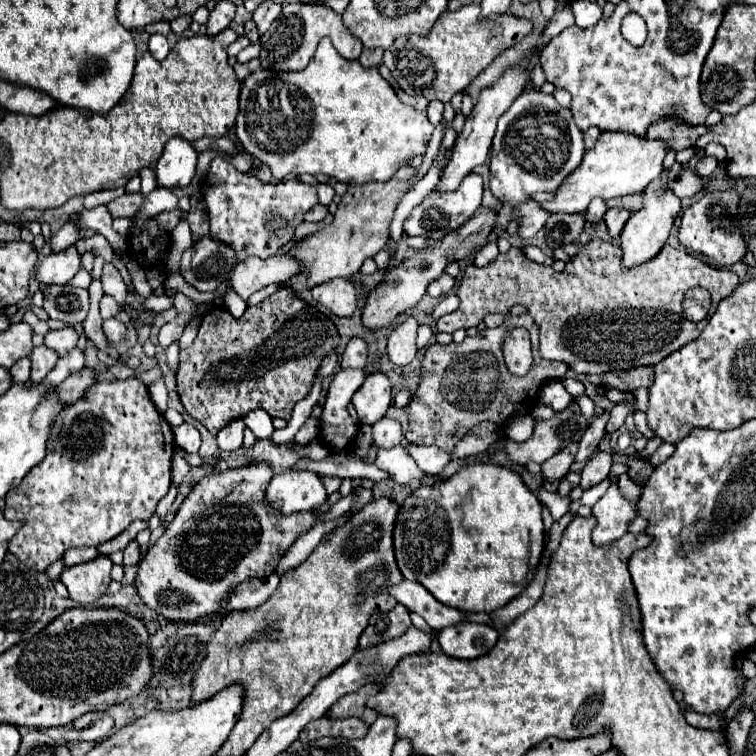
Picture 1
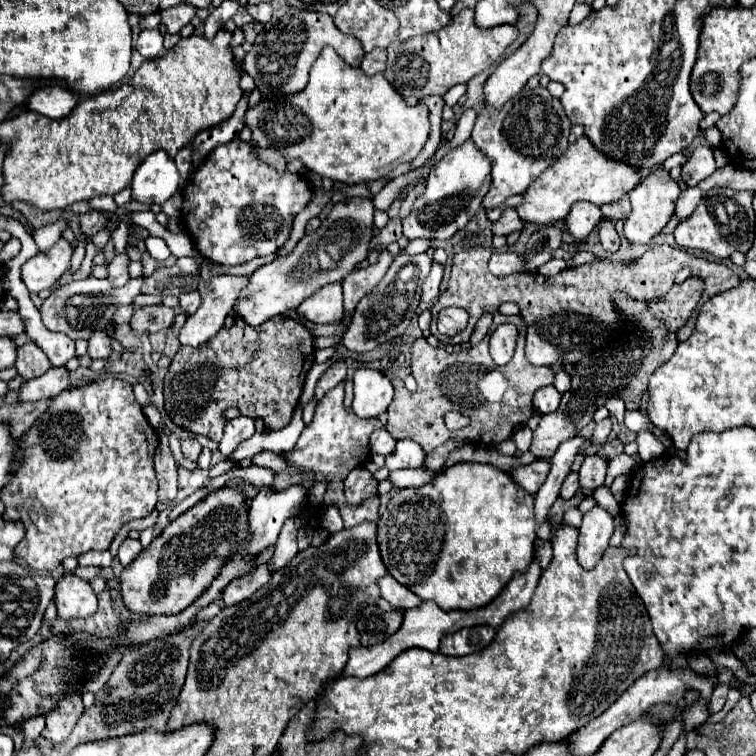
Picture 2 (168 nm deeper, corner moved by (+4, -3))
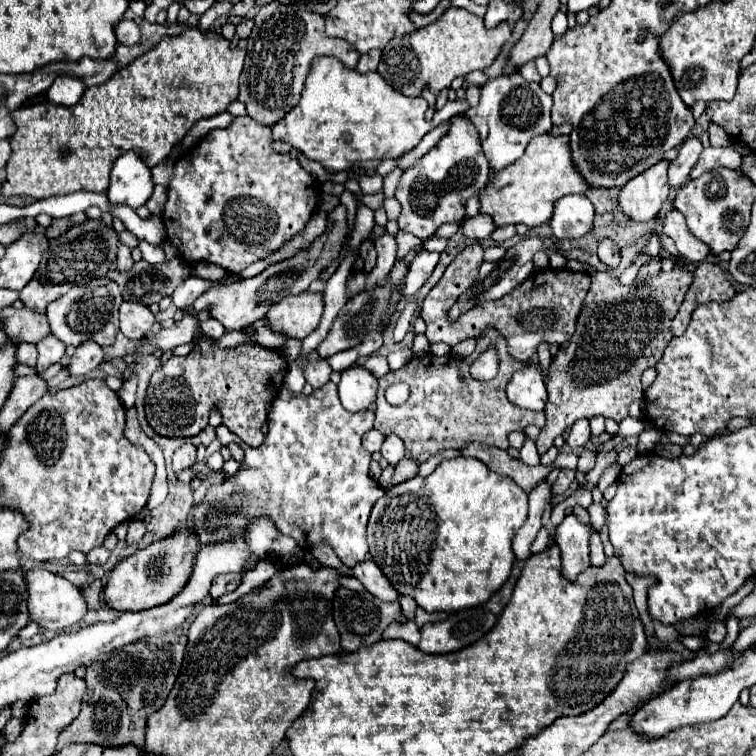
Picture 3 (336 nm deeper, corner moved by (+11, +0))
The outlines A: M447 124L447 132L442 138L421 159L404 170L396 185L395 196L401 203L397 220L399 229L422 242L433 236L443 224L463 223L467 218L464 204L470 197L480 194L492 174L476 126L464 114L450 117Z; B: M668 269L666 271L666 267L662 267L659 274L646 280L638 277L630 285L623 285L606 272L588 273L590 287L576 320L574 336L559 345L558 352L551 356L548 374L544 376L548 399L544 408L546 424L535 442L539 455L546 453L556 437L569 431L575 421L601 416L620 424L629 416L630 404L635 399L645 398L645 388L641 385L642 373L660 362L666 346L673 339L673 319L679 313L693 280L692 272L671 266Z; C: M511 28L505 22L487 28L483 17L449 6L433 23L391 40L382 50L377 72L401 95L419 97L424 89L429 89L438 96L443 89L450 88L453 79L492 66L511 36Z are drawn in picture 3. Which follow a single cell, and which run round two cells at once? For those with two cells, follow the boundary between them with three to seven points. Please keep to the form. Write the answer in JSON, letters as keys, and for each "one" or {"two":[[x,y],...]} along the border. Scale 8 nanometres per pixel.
{"A":"one","B":"one","C":"one"}

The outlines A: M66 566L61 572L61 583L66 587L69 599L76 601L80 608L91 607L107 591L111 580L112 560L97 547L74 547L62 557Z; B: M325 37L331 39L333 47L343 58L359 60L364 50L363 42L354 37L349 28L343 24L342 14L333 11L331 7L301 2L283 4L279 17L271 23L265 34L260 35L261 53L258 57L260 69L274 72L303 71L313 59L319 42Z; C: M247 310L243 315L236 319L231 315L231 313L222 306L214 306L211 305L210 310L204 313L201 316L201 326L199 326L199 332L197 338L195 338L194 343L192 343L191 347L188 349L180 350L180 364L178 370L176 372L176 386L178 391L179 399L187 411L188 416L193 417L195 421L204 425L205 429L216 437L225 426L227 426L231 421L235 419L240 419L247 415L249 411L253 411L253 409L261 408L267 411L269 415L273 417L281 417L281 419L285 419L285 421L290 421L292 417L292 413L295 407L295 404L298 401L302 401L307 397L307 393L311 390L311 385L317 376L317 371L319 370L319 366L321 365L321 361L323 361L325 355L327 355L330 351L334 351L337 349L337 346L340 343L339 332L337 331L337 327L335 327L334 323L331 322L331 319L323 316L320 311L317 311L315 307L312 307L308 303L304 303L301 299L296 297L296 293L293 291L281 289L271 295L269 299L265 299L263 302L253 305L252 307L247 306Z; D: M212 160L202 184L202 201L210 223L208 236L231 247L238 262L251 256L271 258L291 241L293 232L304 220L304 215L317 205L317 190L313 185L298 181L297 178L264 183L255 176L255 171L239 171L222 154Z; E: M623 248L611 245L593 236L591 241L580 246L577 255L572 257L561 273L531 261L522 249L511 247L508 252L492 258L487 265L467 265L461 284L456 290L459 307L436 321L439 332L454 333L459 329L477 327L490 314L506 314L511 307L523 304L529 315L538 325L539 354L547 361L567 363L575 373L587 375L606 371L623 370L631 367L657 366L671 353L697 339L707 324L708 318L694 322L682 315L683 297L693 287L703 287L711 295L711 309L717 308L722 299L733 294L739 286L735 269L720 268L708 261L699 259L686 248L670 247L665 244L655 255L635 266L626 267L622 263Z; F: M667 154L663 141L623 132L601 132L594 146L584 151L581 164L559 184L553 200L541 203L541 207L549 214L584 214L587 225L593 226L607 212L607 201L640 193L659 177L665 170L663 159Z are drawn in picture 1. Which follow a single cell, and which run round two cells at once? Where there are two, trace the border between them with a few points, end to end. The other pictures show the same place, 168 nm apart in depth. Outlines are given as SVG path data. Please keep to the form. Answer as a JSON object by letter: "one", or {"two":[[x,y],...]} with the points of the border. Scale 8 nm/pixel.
{"A":{"two":[[101,553],[91,560],[66,566]]},"B":"one","C":"one","D":"one","E":"one","F":{"two":[[606,201],[600,197],[595,197],[586,206],[583,211],[584,213]]}}

